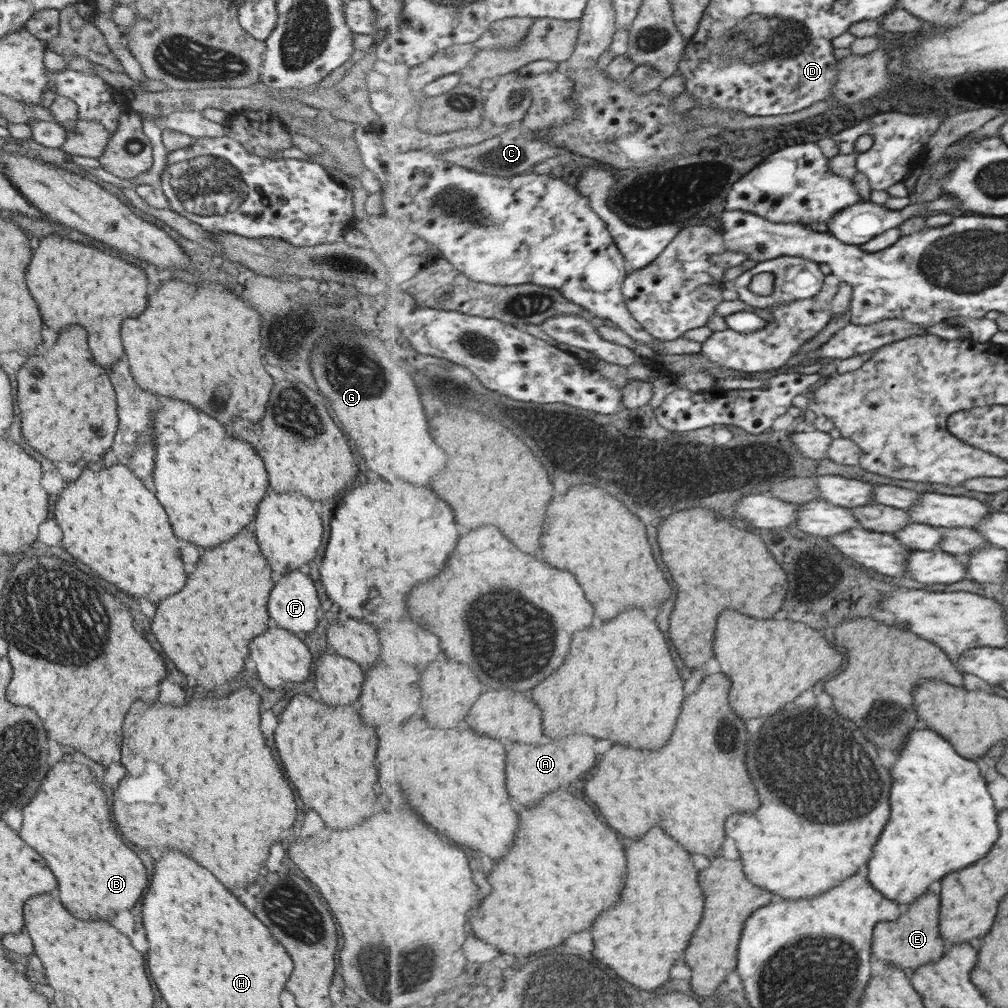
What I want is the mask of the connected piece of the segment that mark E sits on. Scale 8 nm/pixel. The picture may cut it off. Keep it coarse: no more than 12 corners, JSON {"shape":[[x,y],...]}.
{"shape":[[929,892],[874,930],[874,956],[909,975],[947,951]]}

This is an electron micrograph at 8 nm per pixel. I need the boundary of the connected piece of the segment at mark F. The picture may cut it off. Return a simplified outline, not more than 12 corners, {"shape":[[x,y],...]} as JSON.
{"shape":[[290,570],[273,586],[267,614],[301,636],[320,618],[307,574]]}

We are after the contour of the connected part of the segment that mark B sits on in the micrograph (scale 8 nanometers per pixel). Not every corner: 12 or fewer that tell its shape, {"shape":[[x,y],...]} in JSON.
{"shape":[[63,756],[19,838],[79,920],[147,886],[89,770]]}

